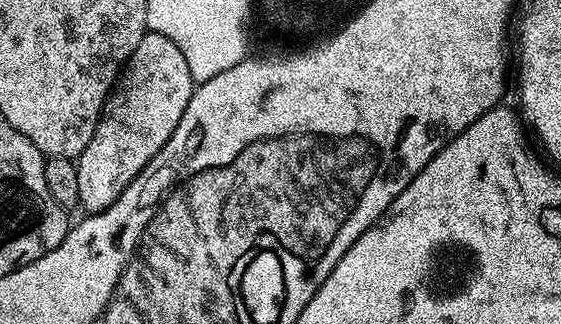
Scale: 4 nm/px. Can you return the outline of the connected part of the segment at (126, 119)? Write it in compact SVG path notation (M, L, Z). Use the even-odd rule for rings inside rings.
M148 32L142 37L106 97L106 105L102 108L92 140L88 140L88 148L84 148L82 155L76 159L79 203L83 211L106 210L129 188L132 180L140 176L142 169L156 157L160 148L164 148L172 132L176 132L176 124L180 124L180 116L184 116L184 108L188 108L188 100L192 100L195 85L188 72L188 63L184 61L184 52L180 52L168 36Z

